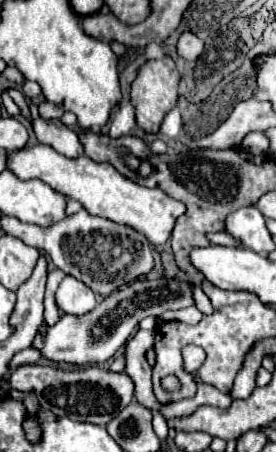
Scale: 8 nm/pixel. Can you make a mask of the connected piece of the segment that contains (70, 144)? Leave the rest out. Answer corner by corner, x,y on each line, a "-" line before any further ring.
33,119
33,131
39,139
39,143
53,147
57,153
65,157
81,157
83,155
83,145
79,141
79,135
65,127
59,119
55,121
45,121
45,119

